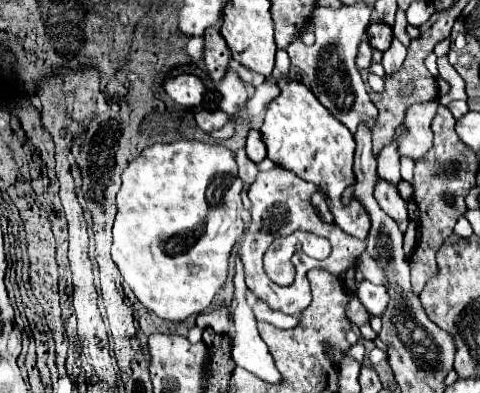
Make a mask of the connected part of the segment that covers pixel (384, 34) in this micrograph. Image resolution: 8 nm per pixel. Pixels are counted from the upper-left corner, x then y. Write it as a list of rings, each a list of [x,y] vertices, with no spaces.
[[[372,22],[368,26],[366,36],[368,36],[368,42],[370,42],[370,46],[374,50],[384,52],[392,42],[392,28],[388,24],[384,24],[384,22]]]

